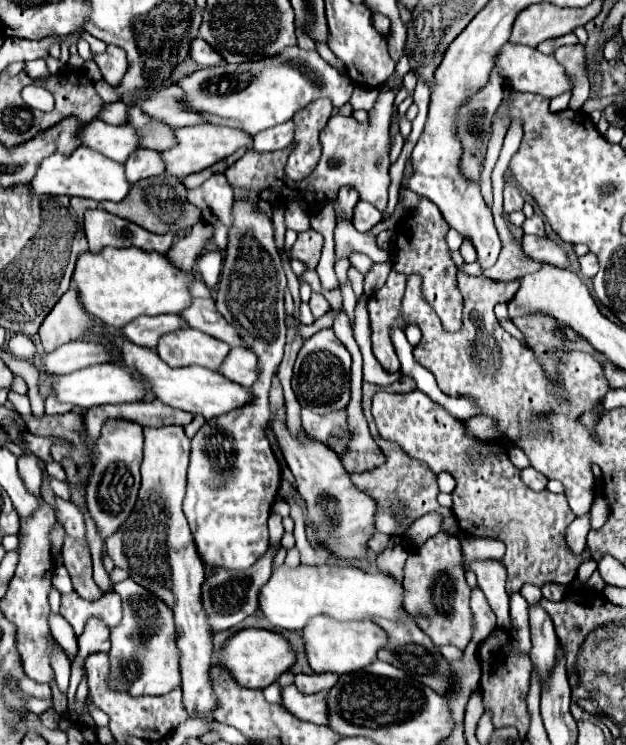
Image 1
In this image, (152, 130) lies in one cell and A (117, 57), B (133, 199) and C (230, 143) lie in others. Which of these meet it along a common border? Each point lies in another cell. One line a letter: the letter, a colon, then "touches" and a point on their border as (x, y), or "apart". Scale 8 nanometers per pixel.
A: apart
B: apart
C: touches (173, 143)

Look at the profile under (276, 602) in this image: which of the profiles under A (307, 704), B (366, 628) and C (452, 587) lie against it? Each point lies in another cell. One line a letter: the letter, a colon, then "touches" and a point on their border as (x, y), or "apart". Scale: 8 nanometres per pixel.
A: apart
B: touches (335, 618)
C: touches (403, 597)

